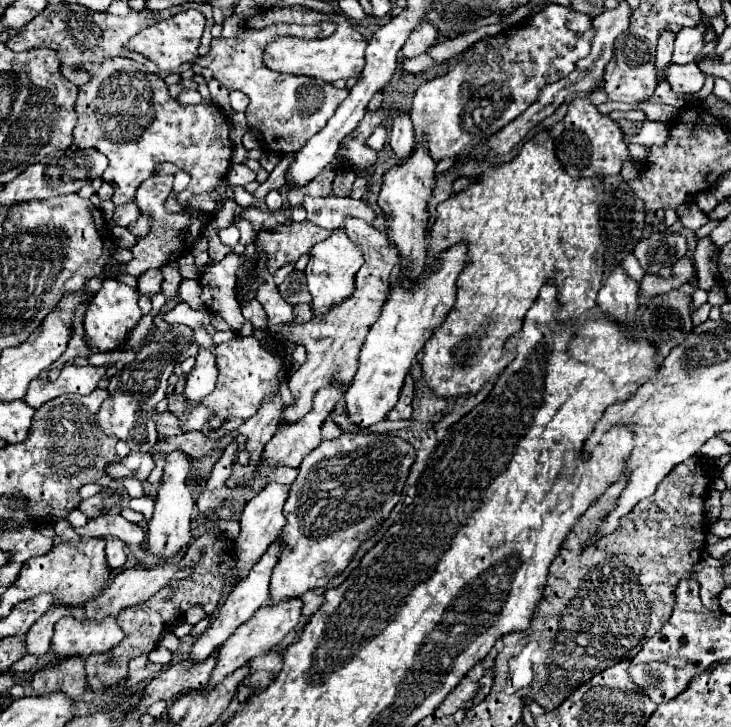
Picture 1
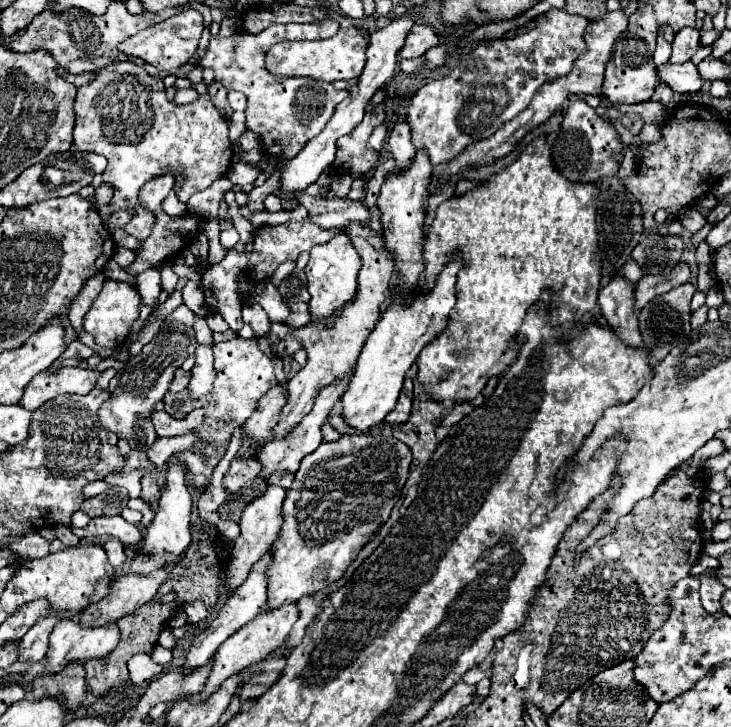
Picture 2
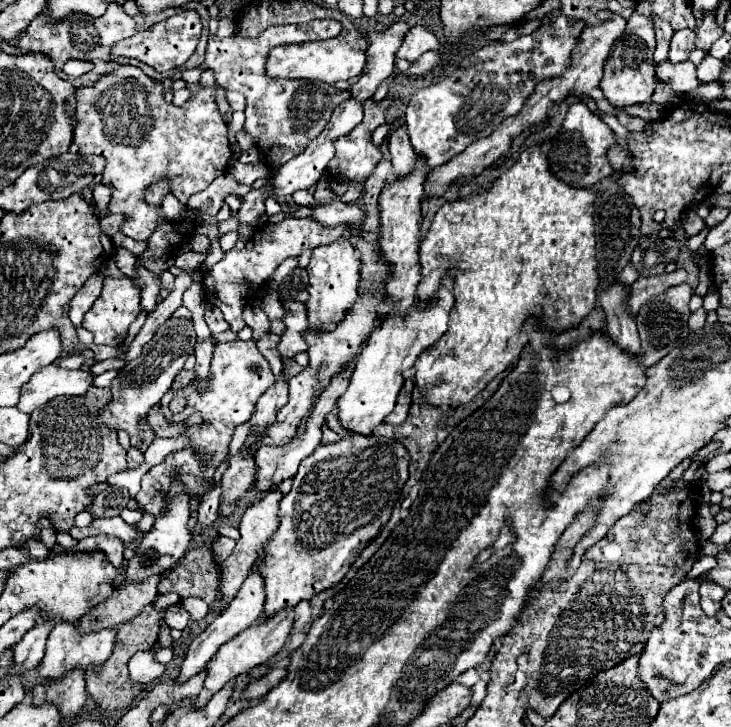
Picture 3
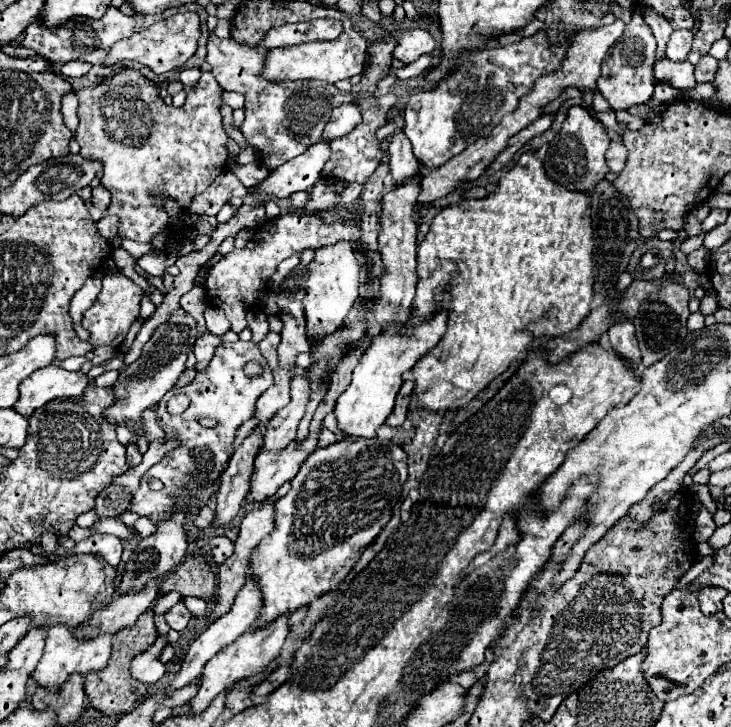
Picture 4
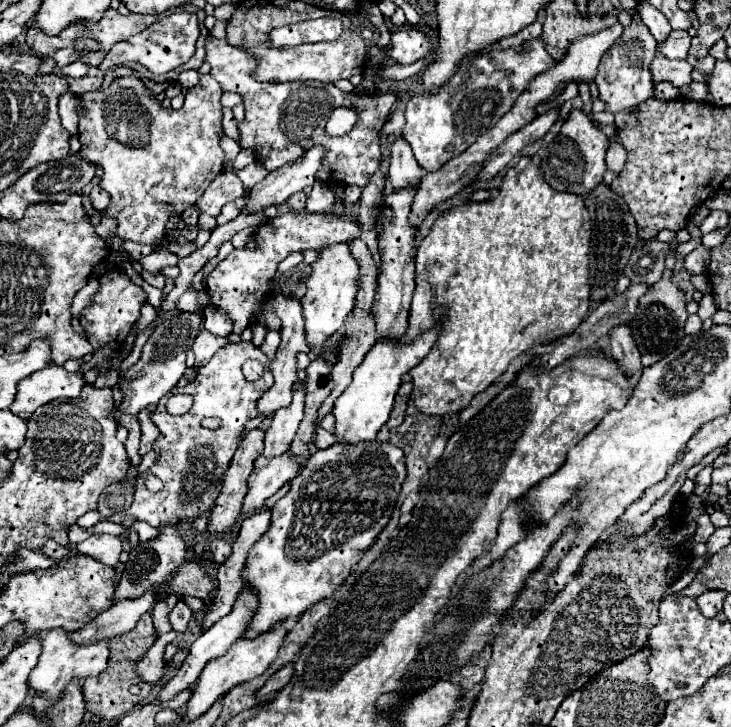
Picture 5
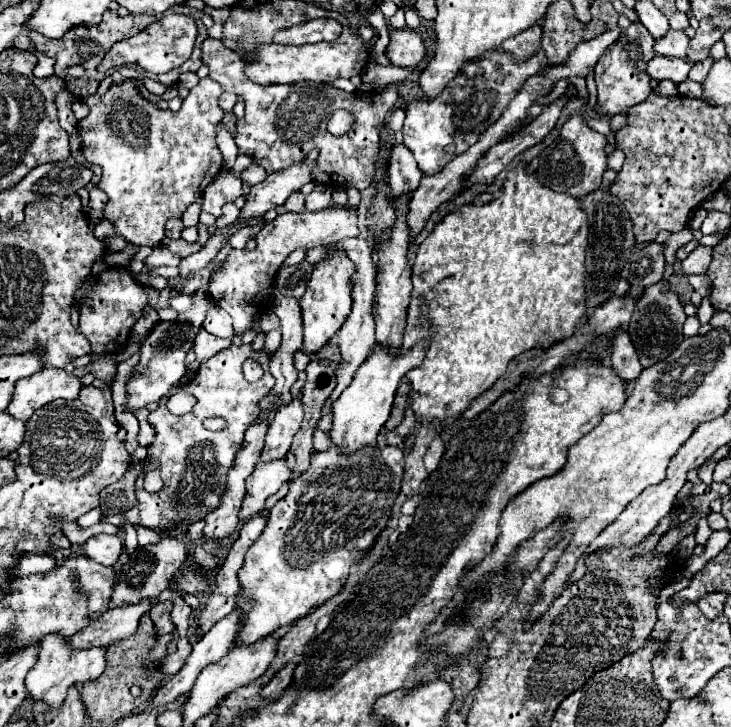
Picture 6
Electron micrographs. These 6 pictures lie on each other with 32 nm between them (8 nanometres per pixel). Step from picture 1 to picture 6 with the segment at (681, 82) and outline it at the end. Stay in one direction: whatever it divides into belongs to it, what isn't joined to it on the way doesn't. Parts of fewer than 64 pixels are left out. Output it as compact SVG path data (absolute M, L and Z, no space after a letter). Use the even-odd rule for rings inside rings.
M654 56L648 64L646 64L646 74L654 80L654 82L660 82L660 80L674 80L676 84L680 84L682 80L688 78L688 70L690 70L690 64L684 62L682 58L670 58L670 56Z

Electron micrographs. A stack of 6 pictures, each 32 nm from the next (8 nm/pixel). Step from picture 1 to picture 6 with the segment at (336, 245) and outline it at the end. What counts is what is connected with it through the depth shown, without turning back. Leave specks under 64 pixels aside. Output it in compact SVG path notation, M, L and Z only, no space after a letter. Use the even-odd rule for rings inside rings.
M332 256L332 260L322 260L316 264L308 284L306 292L300 298L300 308L302 308L302 324L304 324L304 354L316 354L342 326L342 322L348 318L350 308L352 308L352 290L350 290L350 276L354 268L352 262L346 256Z

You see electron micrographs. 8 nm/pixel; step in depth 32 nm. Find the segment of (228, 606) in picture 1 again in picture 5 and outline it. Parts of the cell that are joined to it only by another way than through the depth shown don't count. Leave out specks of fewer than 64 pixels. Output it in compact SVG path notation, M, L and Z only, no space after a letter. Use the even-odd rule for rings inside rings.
M244 588L244 592L240 592L238 602L234 604L232 612L230 612L228 616L224 616L222 620L218 620L210 630L206 630L206 632L204 632L204 634L190 646L190 654L188 654L188 658L184 660L182 668L176 672L174 678L170 678L170 680L162 686L162 690L158 692L158 698L156 698L156 700L158 700L158 702L168 702L168 700L172 700L178 692L192 688L194 682L198 680L202 668L204 668L210 660L216 660L216 658L224 656L226 650L228 650L228 648L242 636L248 618L252 618L252 610L256 610L256 594L254 594L252 590L248 590L248 588Z

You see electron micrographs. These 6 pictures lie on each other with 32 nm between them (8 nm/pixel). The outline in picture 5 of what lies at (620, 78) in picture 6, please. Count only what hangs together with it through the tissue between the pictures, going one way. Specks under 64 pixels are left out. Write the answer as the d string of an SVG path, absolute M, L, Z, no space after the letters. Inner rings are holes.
M634 16L632 24L624 28L620 40L616 40L616 44L612 44L612 48L608 48L608 52L600 60L598 74L594 78L600 92L600 100L606 104L608 112L616 114L622 110L630 110L632 106L646 102L654 94L652 74L648 72L648 64L652 62L654 56L656 56L656 40L648 32L648 28L640 24L638 16Z

